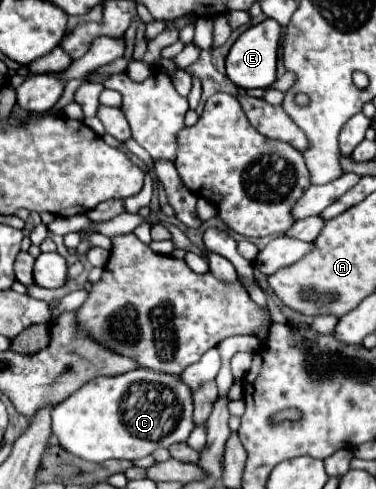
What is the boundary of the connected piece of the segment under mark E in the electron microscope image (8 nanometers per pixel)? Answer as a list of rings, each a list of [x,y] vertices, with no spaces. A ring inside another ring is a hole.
[[[263,20],[257,26],[251,26],[245,30],[235,44],[229,50],[227,56],[227,76],[231,78],[233,84],[239,88],[269,88],[275,82],[275,72],[277,72],[277,48],[279,48],[279,36],[281,36],[281,26],[273,20]]]

